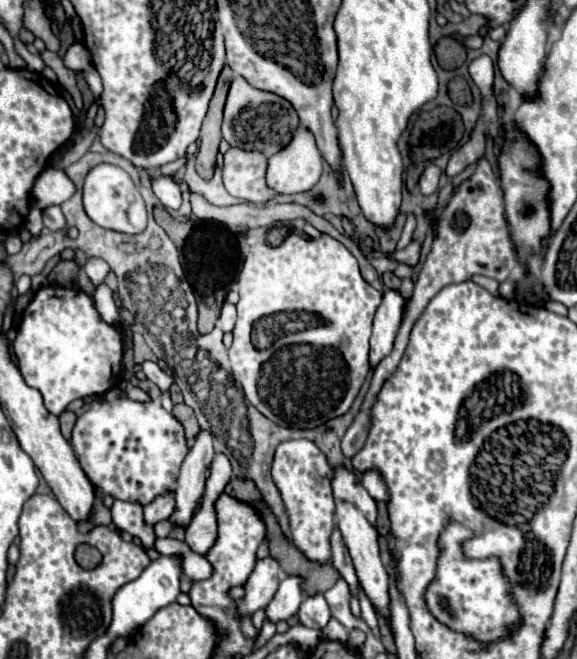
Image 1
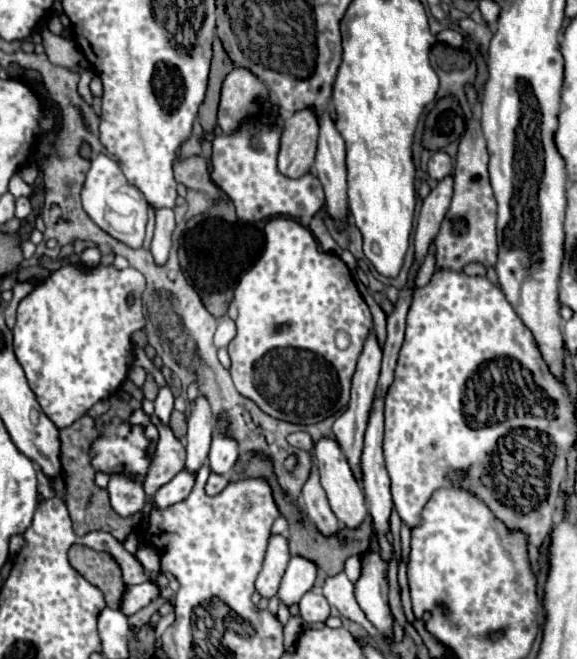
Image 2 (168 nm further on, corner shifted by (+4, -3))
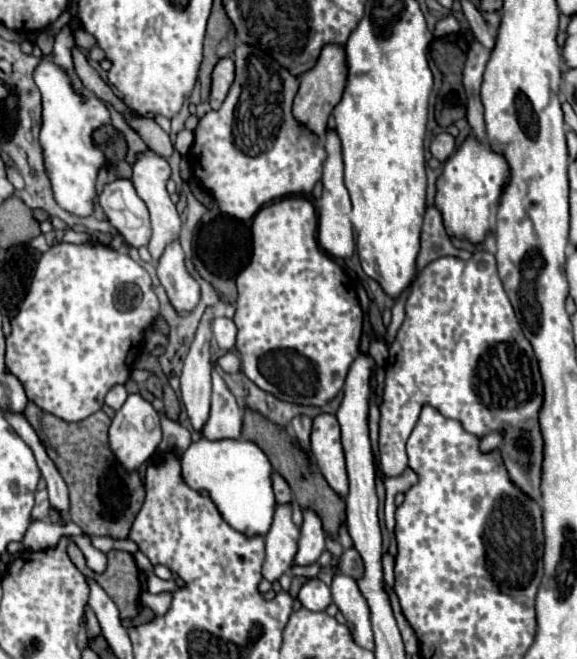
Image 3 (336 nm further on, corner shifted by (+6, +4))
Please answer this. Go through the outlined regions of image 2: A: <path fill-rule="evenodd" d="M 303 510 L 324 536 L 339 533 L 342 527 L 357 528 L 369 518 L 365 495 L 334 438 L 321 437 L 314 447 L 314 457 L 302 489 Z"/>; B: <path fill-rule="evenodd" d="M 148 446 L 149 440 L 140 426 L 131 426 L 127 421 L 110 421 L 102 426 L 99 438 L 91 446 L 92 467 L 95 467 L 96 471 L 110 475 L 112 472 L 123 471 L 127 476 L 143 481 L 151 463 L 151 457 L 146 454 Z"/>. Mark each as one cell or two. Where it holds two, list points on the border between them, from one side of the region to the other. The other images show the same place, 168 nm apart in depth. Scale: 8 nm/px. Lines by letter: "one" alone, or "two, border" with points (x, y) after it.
A: two, border (313, 457), (319, 475), (320, 486), (325, 492), (332, 513), (342, 526)
B: one

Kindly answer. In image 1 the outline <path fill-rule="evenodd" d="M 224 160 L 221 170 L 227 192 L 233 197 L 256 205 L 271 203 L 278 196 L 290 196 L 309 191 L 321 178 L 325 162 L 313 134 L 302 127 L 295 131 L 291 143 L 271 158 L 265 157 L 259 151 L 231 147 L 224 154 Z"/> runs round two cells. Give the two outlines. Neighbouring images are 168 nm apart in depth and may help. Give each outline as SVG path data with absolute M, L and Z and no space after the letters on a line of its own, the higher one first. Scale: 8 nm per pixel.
M300 127L285 149L268 158L266 185L274 191L275 197L304 193L312 189L321 178L324 162L313 134L307 128Z
M231 147L224 154L222 178L227 192L250 204L264 205L275 201L275 194L266 185L268 157L259 151Z

